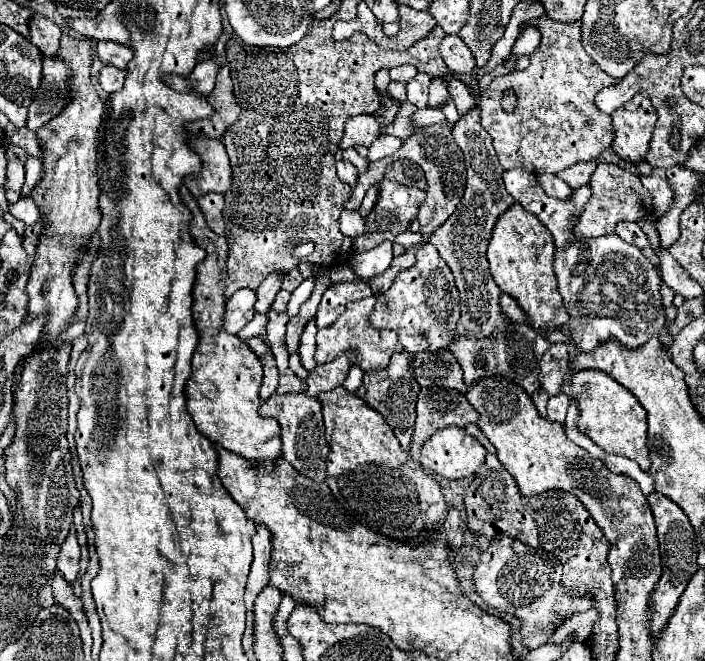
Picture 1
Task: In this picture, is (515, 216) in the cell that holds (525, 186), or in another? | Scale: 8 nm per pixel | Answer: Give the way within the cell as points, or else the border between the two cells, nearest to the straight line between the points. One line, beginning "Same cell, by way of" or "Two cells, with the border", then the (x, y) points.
Two cells, with the border (515, 202), (518, 202), (526, 211), (534, 213), (546, 225), (547, 230), (552, 234), (555, 250)

